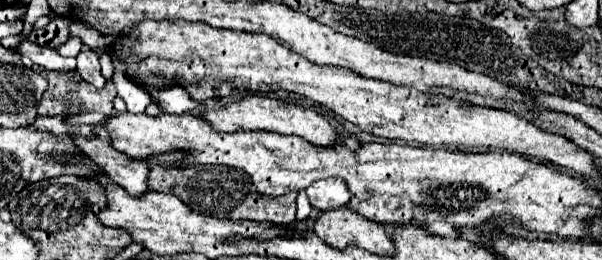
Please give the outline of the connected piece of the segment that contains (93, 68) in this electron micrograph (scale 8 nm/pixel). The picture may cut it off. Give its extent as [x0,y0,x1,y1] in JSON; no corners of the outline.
[76,49,105,88]

